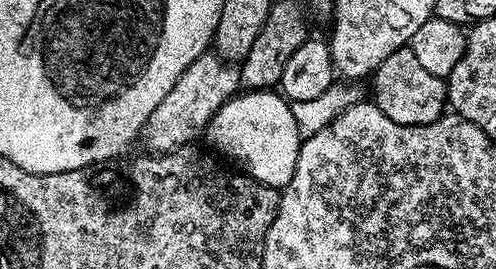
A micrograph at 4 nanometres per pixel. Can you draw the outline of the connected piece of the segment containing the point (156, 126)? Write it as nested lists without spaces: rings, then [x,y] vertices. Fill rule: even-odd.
[[[216,51],[199,55],[199,59],[195,59],[195,63],[187,67],[187,71],[183,71],[175,87],[167,91],[163,103],[159,103],[155,111],[151,111],[143,130],[143,142],[149,148],[146,150],[160,155],[196,142],[196,137],[200,138],[209,126],[215,111],[219,111],[219,107],[223,107],[223,103],[227,103],[241,88],[241,70],[234,62],[225,60]]]

